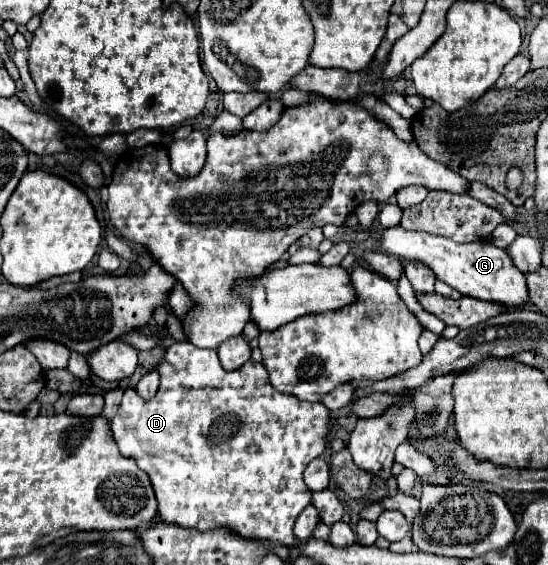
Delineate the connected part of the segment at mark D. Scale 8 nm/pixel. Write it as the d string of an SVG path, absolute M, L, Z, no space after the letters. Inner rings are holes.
M180 341L180 343L174 343L172 347L168 347L158 366L160 385L154 399L146 401L138 395L135 388L128 387L124 391L116 417L110 421L120 453L132 455L136 459L138 467L148 473L148 477L154 485L156 499L158 499L158 515L168 523L178 523L182 527L194 527L198 531L208 531L208 529L226 525L246 537L262 537L262 539L278 541L282 545L294 545L294 541L296 541L296 537L292 533L294 519L300 515L302 507L310 505L310 489L304 485L302 473L304 473L306 465L314 457L318 457L326 447L326 437L330 433L330 411L322 403L310 403L310 401L302 401L294 395L274 391L268 381L268 371L262 363L248 361L244 367L240 367L236 371L226 371L226 369L222 369L222 365L218 361L216 351L202 351L198 347L190 347L190 343L186 343L186 341Z

